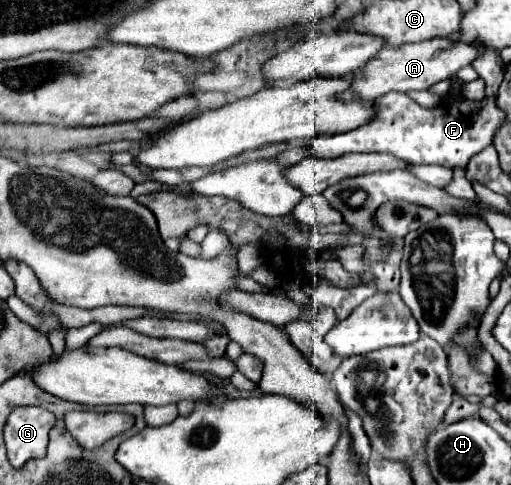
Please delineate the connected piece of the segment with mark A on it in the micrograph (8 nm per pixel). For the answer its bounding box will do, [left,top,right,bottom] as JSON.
[354,38,488,98]

